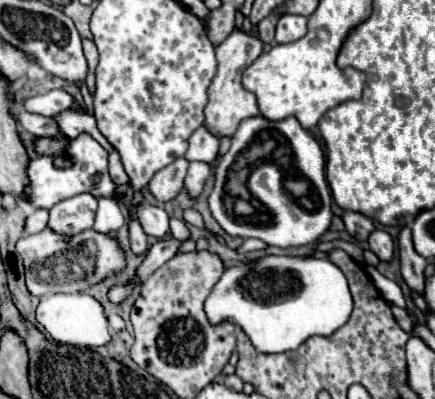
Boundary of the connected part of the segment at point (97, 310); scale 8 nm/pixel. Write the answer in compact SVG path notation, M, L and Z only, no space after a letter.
M85 293L45 295L45 297L41 297L41 301L37 305L35 317L37 317L39 325L43 325L43 329L57 343L75 345L75 347L99 347L99 345L107 345L111 339L103 307L93 297L89 297Z

